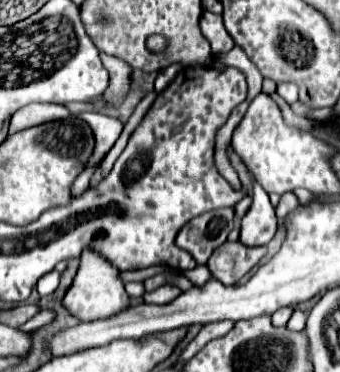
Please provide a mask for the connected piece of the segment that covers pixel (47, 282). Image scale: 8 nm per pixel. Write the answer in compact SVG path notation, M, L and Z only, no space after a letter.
M49 271L37 281L37 291L39 291L41 297L45 297L45 295L53 293L53 289L57 289L57 285L59 285L59 273L57 271Z

